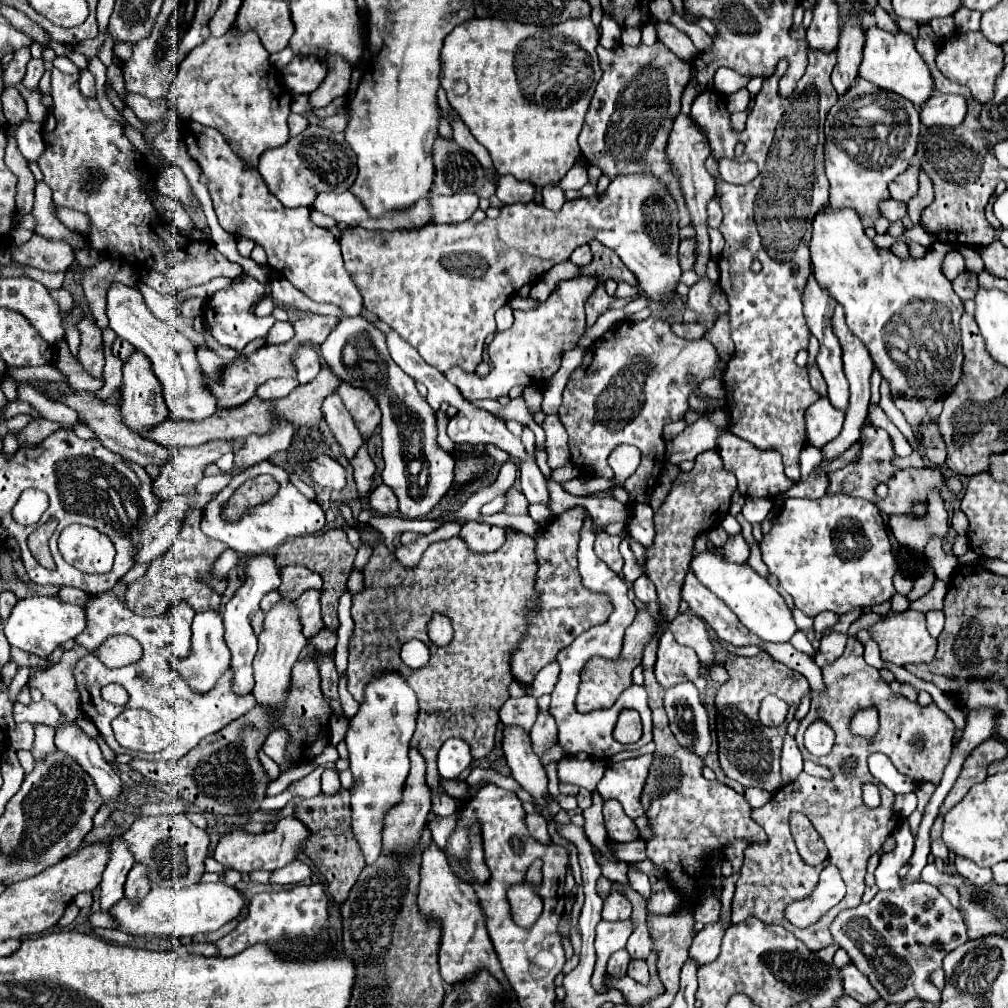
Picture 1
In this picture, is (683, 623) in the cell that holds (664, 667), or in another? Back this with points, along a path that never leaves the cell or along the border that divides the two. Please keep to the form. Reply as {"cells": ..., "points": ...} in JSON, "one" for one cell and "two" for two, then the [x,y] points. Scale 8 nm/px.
{"cells":"two","points":[[667,628],[679,644],[688,646],[696,652],[703,672]]}

